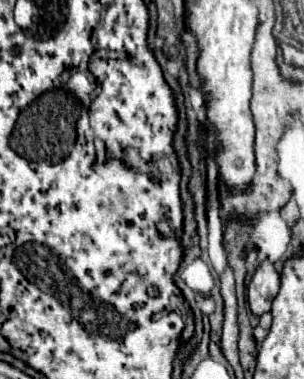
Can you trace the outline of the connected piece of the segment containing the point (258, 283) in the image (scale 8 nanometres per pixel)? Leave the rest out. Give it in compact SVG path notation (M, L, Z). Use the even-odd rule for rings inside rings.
M264 260L248 284L248 304L252 312L258 316L268 312L272 308L272 300L278 294L278 288L280 288L278 272L274 270L272 262Z

